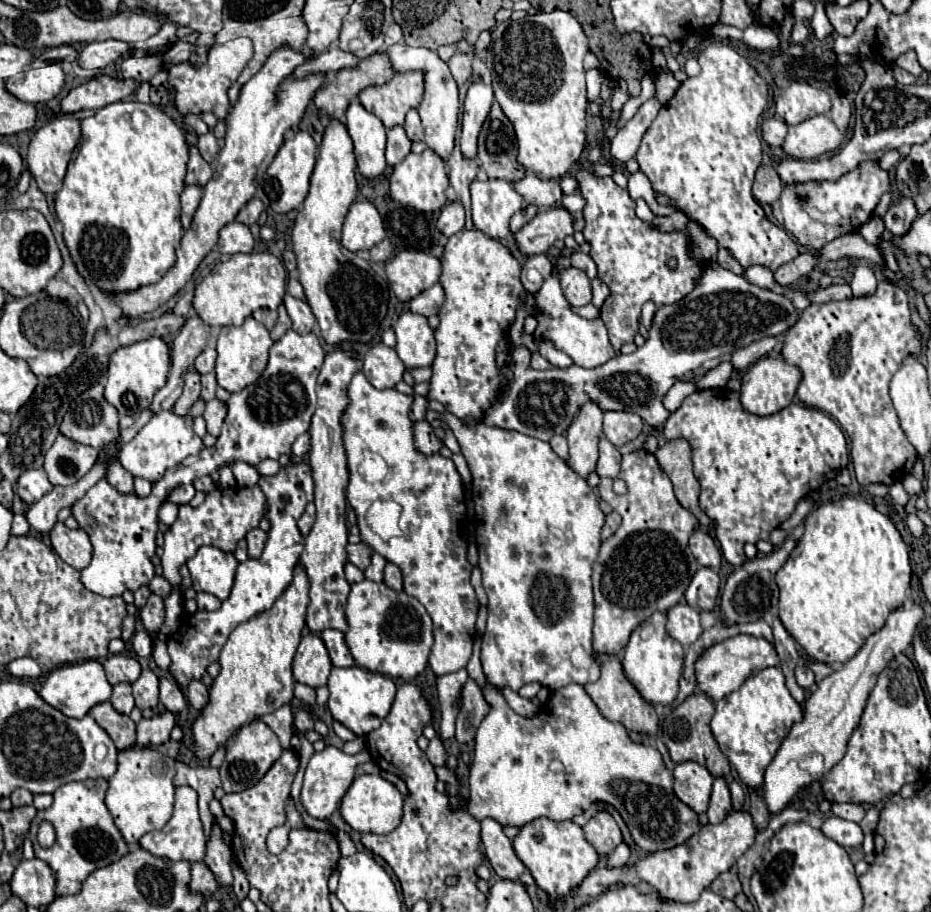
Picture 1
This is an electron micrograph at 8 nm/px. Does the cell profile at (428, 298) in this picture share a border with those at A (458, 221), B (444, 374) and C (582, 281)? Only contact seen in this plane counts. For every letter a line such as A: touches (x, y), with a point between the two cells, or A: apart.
A: apart
B: touches (443, 296)
C: apart

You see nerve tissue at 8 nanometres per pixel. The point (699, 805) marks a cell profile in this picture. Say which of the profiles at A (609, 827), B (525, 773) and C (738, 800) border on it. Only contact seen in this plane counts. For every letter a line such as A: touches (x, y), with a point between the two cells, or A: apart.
A: apart
B: touches (678, 797)
C: apart

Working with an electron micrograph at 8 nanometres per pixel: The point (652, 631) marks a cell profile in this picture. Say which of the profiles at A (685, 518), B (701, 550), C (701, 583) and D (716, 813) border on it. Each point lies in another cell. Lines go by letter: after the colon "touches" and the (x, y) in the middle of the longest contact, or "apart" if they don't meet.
A: touches (637, 626)
B: apart
C: apart
D: apart

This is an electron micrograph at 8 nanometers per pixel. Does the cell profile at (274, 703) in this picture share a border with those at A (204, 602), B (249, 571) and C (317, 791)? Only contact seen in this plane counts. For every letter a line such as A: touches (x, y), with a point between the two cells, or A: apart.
A: apart
B: touches (258, 612)
C: apart

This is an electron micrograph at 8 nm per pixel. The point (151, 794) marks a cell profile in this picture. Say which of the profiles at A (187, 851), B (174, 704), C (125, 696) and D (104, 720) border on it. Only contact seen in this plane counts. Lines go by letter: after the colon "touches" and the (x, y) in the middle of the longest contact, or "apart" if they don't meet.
A: touches (165, 824)
B: apart
C: apart
D: touches (126, 748)

